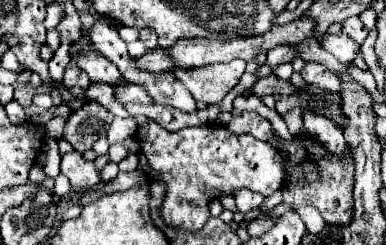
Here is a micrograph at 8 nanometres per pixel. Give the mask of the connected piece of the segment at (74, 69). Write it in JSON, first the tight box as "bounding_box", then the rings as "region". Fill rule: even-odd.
{"bounding_box":[64,62,90,98],"region":[[[70,62],[66,66],[66,72],[64,72],[64,86],[76,96],[76,98],[84,98],[84,92],[88,90],[90,86],[90,78],[88,74],[84,74],[84,70],[80,70],[74,62]]]}

